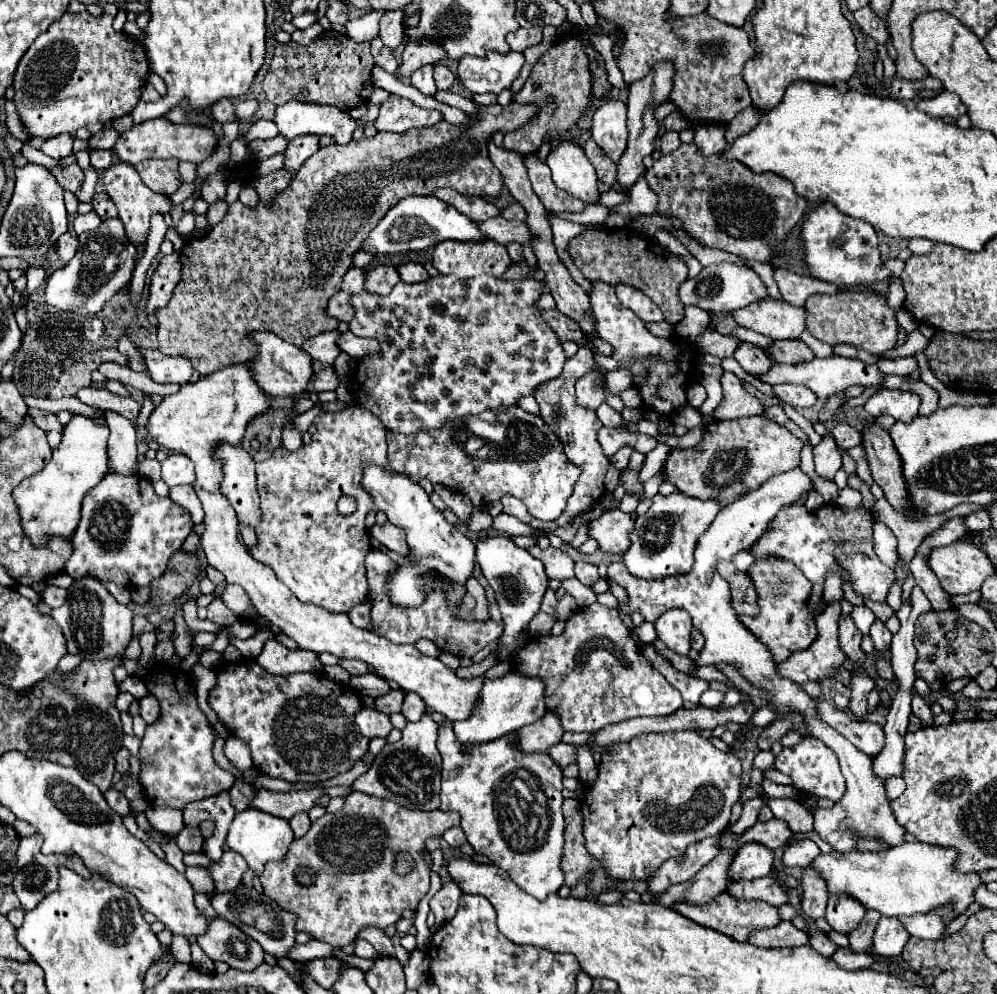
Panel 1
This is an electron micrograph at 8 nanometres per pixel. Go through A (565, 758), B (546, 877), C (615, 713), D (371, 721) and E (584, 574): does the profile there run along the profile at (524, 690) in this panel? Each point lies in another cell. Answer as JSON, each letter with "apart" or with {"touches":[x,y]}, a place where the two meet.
{"A":"apart","B":{"touches":[476,742]},"C":{"touches":[535,676]},"D":"apart","E":"apart"}

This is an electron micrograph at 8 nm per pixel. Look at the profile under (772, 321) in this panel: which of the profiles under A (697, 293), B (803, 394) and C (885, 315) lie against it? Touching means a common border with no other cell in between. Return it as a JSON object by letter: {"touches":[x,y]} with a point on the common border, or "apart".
{"A":{"touches":[750,304]},"B":"apart","C":{"touches":[805,317]}}

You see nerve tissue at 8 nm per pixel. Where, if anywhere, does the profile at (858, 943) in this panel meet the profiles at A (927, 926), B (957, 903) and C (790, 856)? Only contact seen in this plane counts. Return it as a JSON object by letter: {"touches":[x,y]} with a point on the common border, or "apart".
{"A":"apart","B":{"touches":[876,910]},"C":"apart"}

